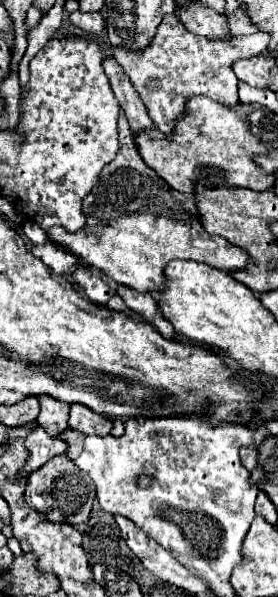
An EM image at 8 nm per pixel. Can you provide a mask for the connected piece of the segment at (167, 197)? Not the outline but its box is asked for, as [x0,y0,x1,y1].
[49,113,249,295]

